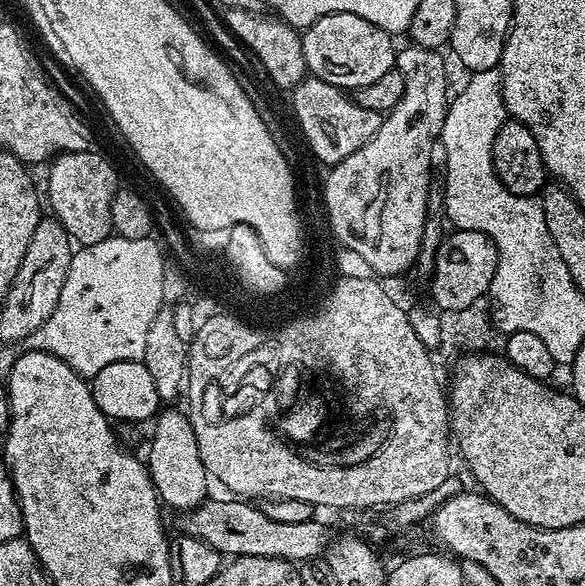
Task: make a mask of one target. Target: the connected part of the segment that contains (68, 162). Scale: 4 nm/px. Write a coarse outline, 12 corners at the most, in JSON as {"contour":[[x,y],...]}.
{"contour":[[94,149],[54,155],[45,202],[72,243],[112,237],[121,182]]}

